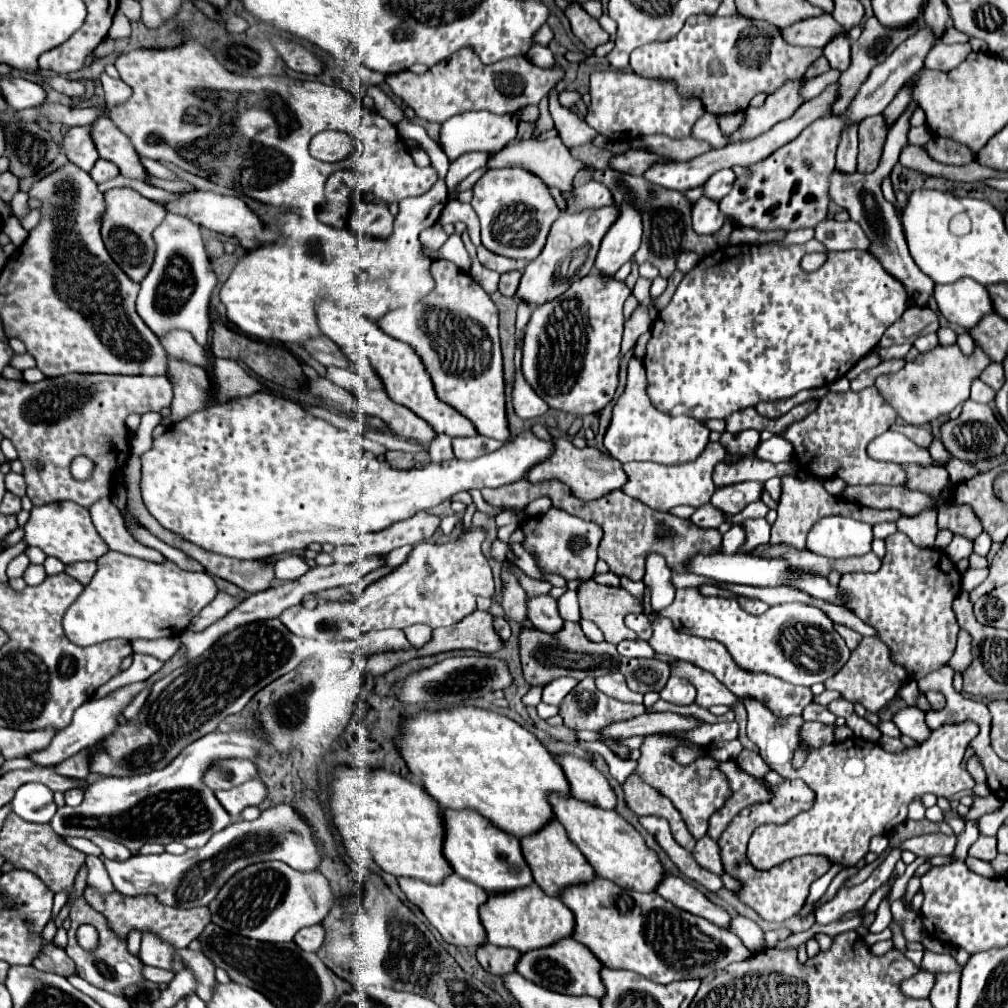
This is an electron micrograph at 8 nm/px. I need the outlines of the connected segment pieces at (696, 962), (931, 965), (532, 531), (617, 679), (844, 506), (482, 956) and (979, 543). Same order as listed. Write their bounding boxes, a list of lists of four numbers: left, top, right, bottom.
[[561,875,751,983],[921,951,959,973],[521,507,601,581],[597,673,643,703],[771,477,903,549],[477,943,521,975],[973,533,991,557]]

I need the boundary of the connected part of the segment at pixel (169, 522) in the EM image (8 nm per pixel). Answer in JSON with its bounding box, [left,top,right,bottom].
[141,391,551,561]

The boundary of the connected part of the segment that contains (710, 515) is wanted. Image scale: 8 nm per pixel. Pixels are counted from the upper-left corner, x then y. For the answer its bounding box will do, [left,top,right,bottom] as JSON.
[691,505,725,529]

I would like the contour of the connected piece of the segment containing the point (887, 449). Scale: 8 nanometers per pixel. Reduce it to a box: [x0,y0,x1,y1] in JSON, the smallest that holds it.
[867,431,933,467]

